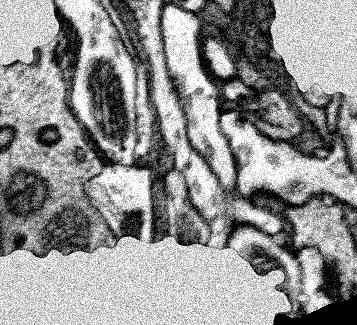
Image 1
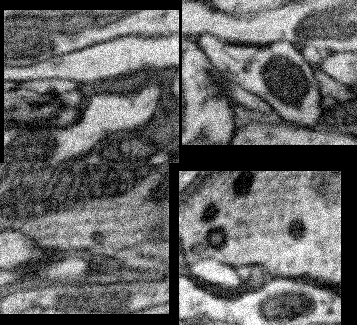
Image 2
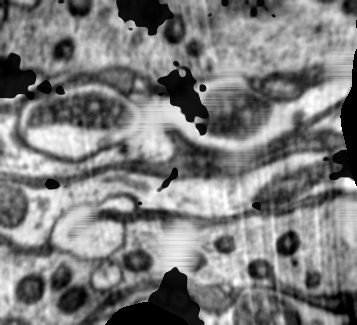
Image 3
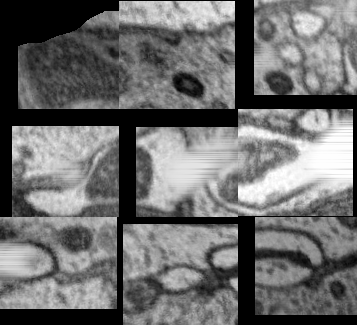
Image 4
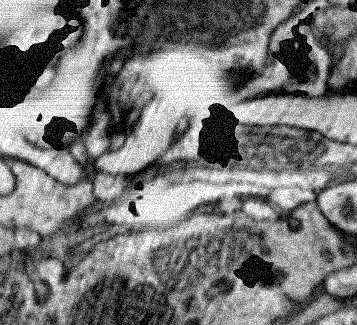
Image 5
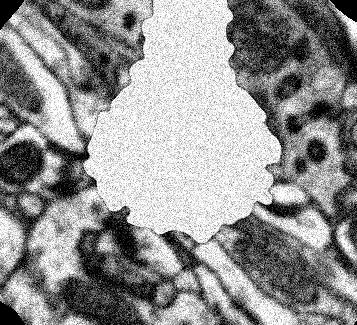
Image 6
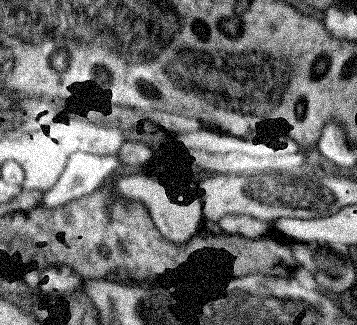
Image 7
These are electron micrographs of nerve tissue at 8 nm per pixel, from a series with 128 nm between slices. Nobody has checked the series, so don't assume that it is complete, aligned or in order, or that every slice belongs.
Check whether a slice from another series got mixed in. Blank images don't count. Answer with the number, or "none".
none

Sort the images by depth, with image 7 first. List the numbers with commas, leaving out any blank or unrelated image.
7, 5, 6, 2, 1, 4, 3

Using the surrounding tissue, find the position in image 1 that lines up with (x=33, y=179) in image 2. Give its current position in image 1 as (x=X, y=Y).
(x=63, y=229)

